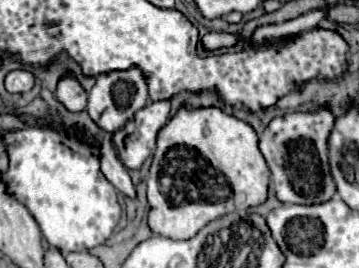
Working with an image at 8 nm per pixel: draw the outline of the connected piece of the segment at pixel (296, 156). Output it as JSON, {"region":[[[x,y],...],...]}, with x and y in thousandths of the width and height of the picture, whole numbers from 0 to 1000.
{"region":[[[919,410],[836,418],[763,440],[724,507],[724,567],[747,612],[769,739],[786,761],[903,761],[930,739],[936,679],[914,604],[914,515],[930,478]]]}

